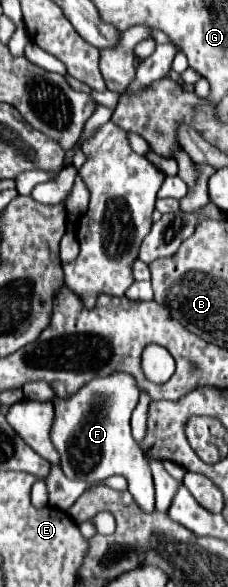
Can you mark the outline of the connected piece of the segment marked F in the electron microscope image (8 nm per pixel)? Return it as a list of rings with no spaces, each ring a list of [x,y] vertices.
[[[123,371],[97,377],[67,399],[53,397],[55,419],[51,425],[51,443],[61,455],[61,469],[67,479],[95,483],[111,475],[123,475],[128,481],[129,493],[135,495],[135,503],[139,503],[143,511],[153,511],[155,491],[151,469],[129,427],[137,399],[139,387],[135,385],[135,379]]]

